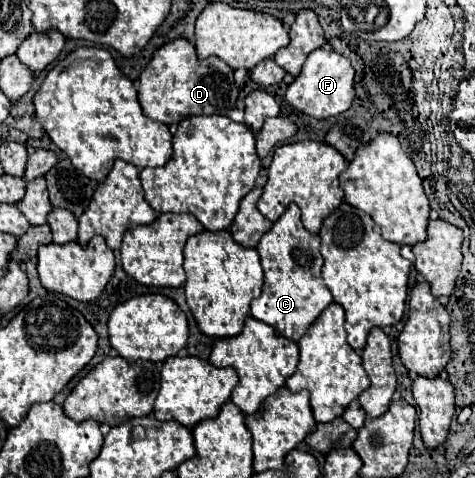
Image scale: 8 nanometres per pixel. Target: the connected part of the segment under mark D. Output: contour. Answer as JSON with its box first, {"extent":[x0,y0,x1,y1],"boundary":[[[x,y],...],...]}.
{"extent":[138,37,238,125],"boundary":[[[180,37],[162,47],[158,47],[140,75],[138,99],[146,117],[160,121],[164,125],[180,123],[190,115],[228,115],[238,99],[238,89],[234,85],[234,69],[218,57],[208,57],[204,61],[196,57],[194,45]]]}

